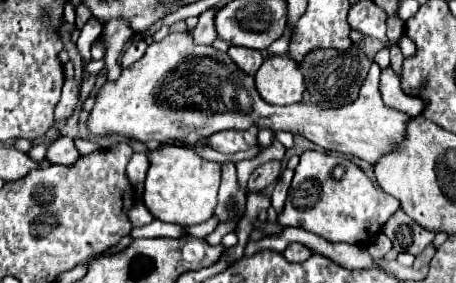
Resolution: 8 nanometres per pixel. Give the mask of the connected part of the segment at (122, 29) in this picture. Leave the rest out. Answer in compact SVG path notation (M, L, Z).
M115 17L111 19L111 23L107 23L105 31L103 31L103 41L107 43L107 53L105 53L105 61L107 61L107 80L117 81L121 67L117 63L119 53L123 49L123 45L133 37L133 29L129 27L129 21L123 17Z

